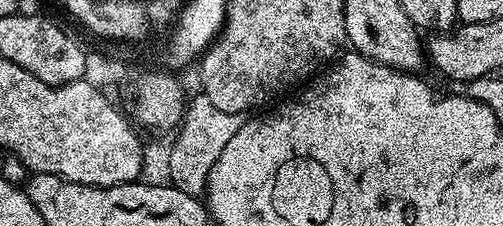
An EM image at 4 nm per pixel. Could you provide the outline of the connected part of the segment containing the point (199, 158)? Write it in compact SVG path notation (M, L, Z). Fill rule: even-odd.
M203 92L187 103L184 119L181 120L177 131L176 143L168 154L168 176L171 187L181 190L184 194L201 197L207 189L208 174L218 160L222 149L245 122L241 113L231 113L218 109L218 106L207 98Z

